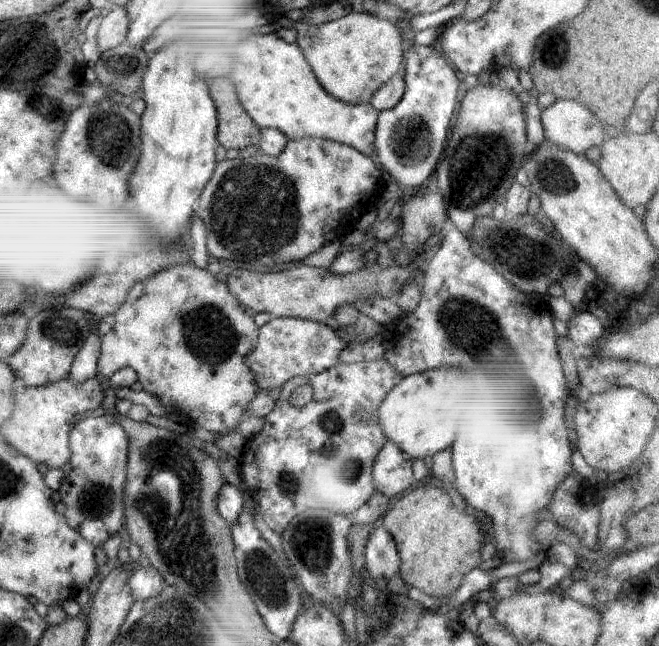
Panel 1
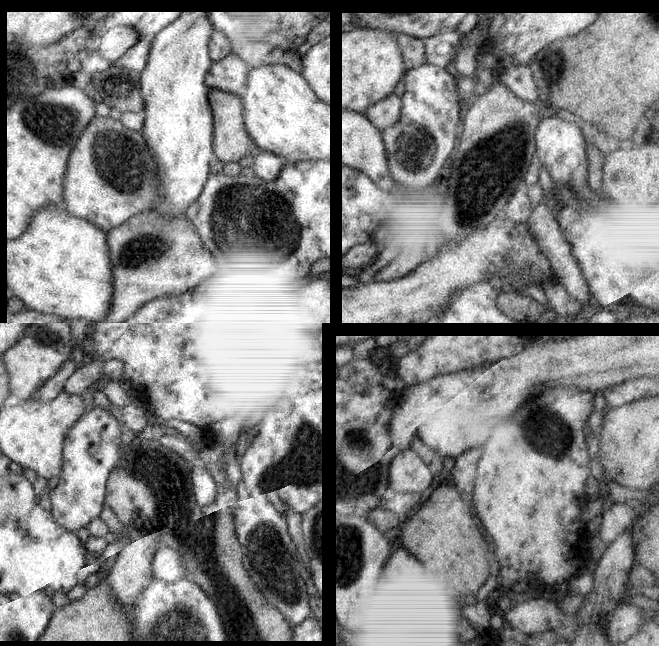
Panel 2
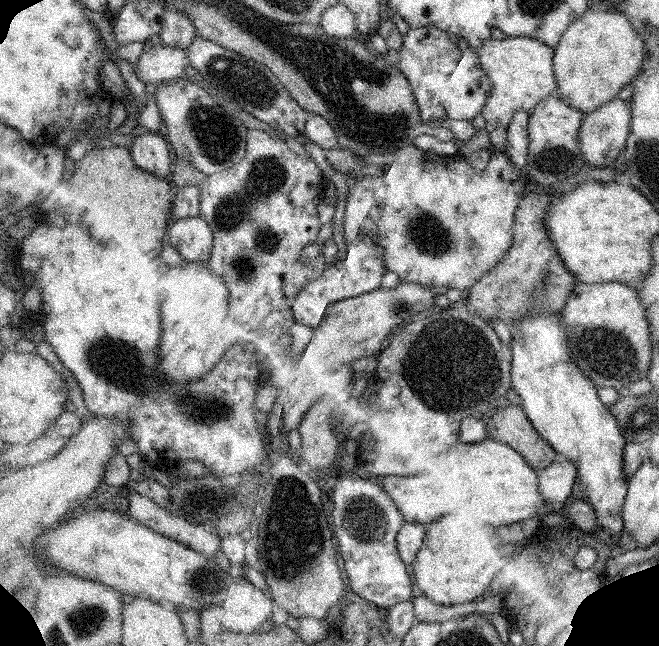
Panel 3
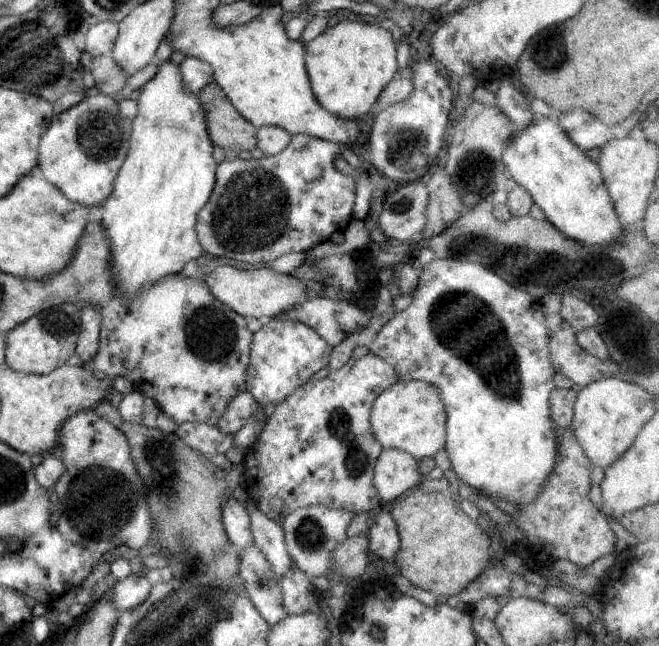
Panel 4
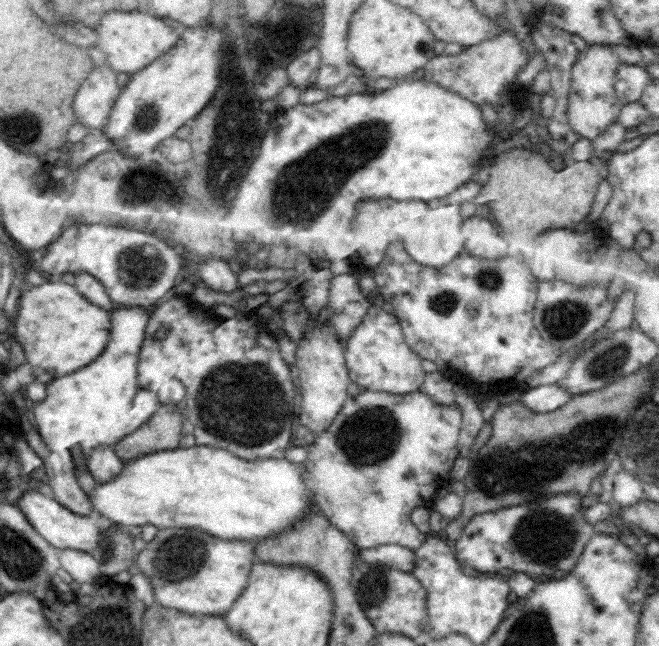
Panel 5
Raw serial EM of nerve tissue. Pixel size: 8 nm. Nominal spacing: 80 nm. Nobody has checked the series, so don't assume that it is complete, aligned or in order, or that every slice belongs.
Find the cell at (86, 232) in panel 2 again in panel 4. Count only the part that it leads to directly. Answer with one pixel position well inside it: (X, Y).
(32, 233)

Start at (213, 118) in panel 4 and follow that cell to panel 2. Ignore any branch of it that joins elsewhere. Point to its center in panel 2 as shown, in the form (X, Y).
(232, 143)

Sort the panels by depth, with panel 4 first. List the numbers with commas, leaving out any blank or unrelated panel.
4, 5, 1, 3, 2

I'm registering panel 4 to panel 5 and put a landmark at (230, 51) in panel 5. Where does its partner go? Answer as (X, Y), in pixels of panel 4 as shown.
(613, 265)

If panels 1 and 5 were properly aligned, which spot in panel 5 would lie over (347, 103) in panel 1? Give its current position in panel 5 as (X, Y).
(103, 331)

